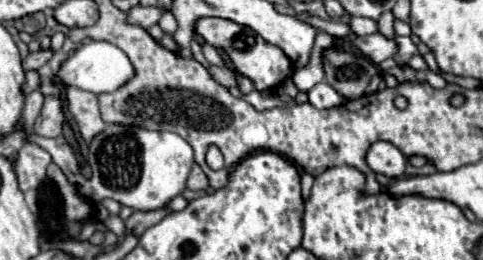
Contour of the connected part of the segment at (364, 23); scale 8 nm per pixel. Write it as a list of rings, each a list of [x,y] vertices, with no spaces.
[[[349,16],[349,28],[357,36],[367,36],[367,34],[377,34],[379,26],[371,18],[359,18],[359,16]]]

